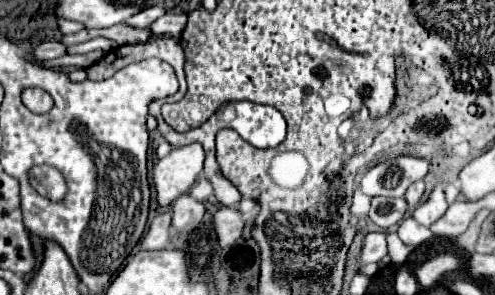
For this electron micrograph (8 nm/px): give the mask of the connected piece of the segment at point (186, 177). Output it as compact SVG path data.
M191 143L175 147L153 167L153 183L157 193L173 193L173 201L187 193L203 169L205 151L201 145Z

